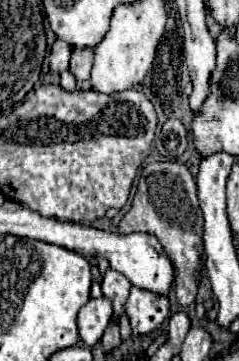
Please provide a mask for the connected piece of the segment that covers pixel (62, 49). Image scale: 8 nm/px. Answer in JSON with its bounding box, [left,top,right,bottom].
[50,40,70,72]

